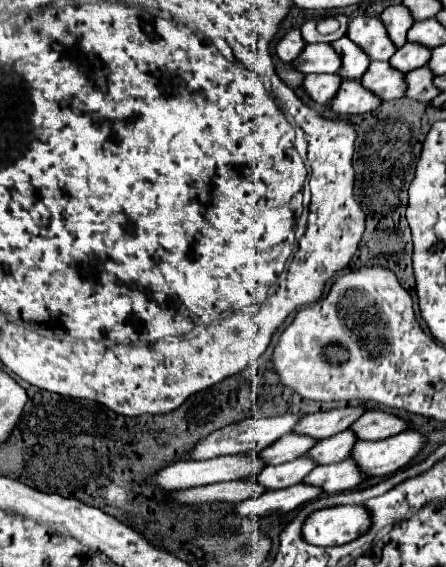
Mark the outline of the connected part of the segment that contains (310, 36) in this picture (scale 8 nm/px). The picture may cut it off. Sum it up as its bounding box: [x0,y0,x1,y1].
[301,16,347,44]

